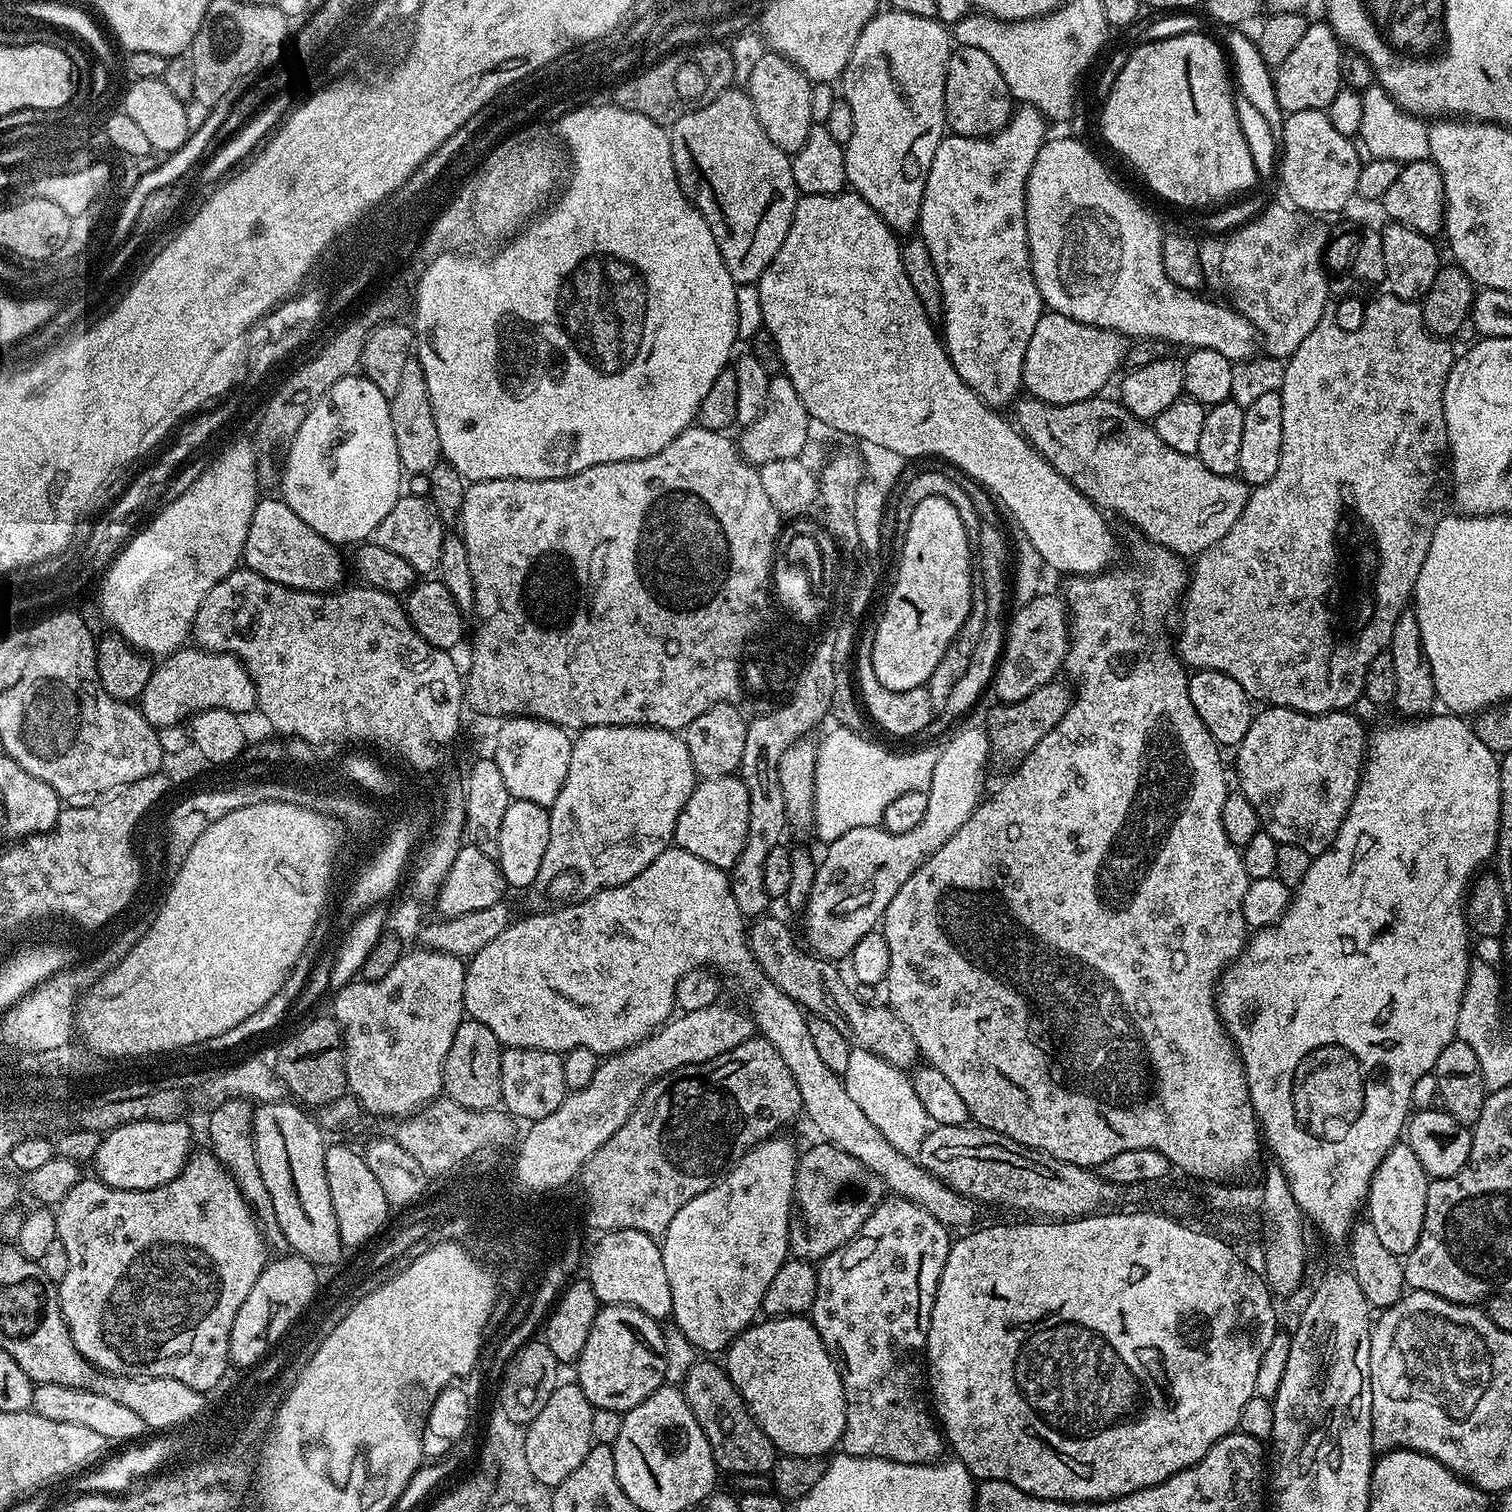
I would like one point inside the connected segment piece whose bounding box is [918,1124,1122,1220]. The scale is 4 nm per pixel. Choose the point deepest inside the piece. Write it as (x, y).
(989, 1168)

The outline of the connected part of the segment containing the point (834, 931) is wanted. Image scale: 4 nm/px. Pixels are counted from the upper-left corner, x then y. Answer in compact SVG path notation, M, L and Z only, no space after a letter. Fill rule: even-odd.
M983 727L960 731L944 748L939 749L931 785L926 789L928 796L925 817L918 822L918 826L905 834L890 834L880 826L855 827L827 845L828 850L816 867L814 885L811 886L802 909L802 914L806 916L806 938L813 947L811 949L821 959L838 962L842 957L849 957L858 944L858 939L881 923L886 907L901 886L969 820L984 794L984 768L991 752L988 734Z

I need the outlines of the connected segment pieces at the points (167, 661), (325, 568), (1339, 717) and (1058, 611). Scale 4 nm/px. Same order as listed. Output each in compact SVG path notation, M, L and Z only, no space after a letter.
M181 646L172 655L163 657L153 667L150 682L146 682L142 711L153 729L168 728L211 708L245 714L257 707L256 684L237 656L228 652L205 652L199 646L188 647Z
M261 498L256 501L254 518L250 518L242 564L251 572L262 574L262 578L287 588L326 593L339 589L345 583L344 560L340 552L337 545L306 526L306 522L302 522L302 518L298 518L283 499Z
M1264 706L1253 715L1250 722L1250 730L1246 730L1246 738L1235 749L1236 752L1236 776L1240 779L1238 791L1246 798L1250 798L1250 806L1258 810L1263 831L1268 832L1276 840L1276 843L1289 844L1290 846L1301 847L1306 850L1312 858L1315 858L1328 848L1332 847L1334 838L1342 826L1342 822L1348 817L1348 811L1352 805L1354 794L1360 785L1360 775L1364 772L1364 762L1368 751L1369 733L1364 733L1364 724L1356 716L1351 716L1351 711L1323 712L1320 716L1312 716L1308 712L1299 712L1293 708L1277 708L1275 706Z
M1037 594L1033 600L1031 600L1028 604L1019 605L1015 610L1016 613L1011 613L1010 619L1007 621L1006 624L1006 639L1004 641L1004 650L1000 658L1000 663L998 667L995 669L994 672L994 688L996 684L996 696L997 701L1012 704L1016 700L1021 700L1022 698L1026 698L1028 695L1031 694L1034 690L1038 690L1038 686L1042 686L1043 684L1049 683L1053 679L1052 676L1057 671L1058 673L1064 667L1064 660L1068 656L1068 642L1070 639L1070 613L1068 611L1068 605L1065 603L1063 599L1060 600L1056 596L1044 596L1045 594Z

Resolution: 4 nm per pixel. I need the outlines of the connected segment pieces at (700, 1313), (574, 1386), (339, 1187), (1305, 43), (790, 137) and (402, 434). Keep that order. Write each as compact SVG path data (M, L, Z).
M769 1138L755 1144L715 1186L686 1202L686 1206L674 1214L674 1222L662 1233L660 1253L666 1266L666 1282L670 1282L671 1319L701 1353L723 1353L740 1333L752 1327L757 1319L756 1311L759 1313L764 1303L766 1286L770 1286L774 1274L778 1274L784 1261L789 1259L788 1227L798 1148L780 1139Z
M561 1382L556 1385L554 1394L550 1394L546 1406L542 1406L538 1418L531 1420L525 1427L525 1450L530 1473L538 1482L551 1490L566 1482L578 1466L582 1466L582 1458L594 1446L591 1434L591 1416L594 1411L579 1383Z
M329 1143L324 1149L324 1165L326 1182L330 1186L330 1202L334 1202L334 1218L338 1218L340 1240L349 1249L359 1249L364 1237L376 1225L384 1228L389 1223L390 1205L386 1202L386 1194L382 1194L382 1186L378 1186L378 1178L374 1178L370 1166L366 1166L363 1155L348 1144Z
M1327 22L1309 23L1298 46L1274 72L1277 102L1282 112L1287 114L1298 110L1327 110L1342 87L1341 55L1342 42L1334 34L1332 27Z
M771 50L762 54L746 82L746 91L752 99L754 114L758 114L758 122L762 122L762 130L766 130L774 146L786 153L794 154L800 149L814 127L810 118L812 86L813 81L805 76L801 68L796 68L785 56Z
M409 358L406 362L398 394L391 397L390 422L394 426L394 442L398 442L400 467L405 473L426 474L435 464L441 463L438 426L430 404L430 390L426 390L426 374L422 374L422 366L415 358Z

